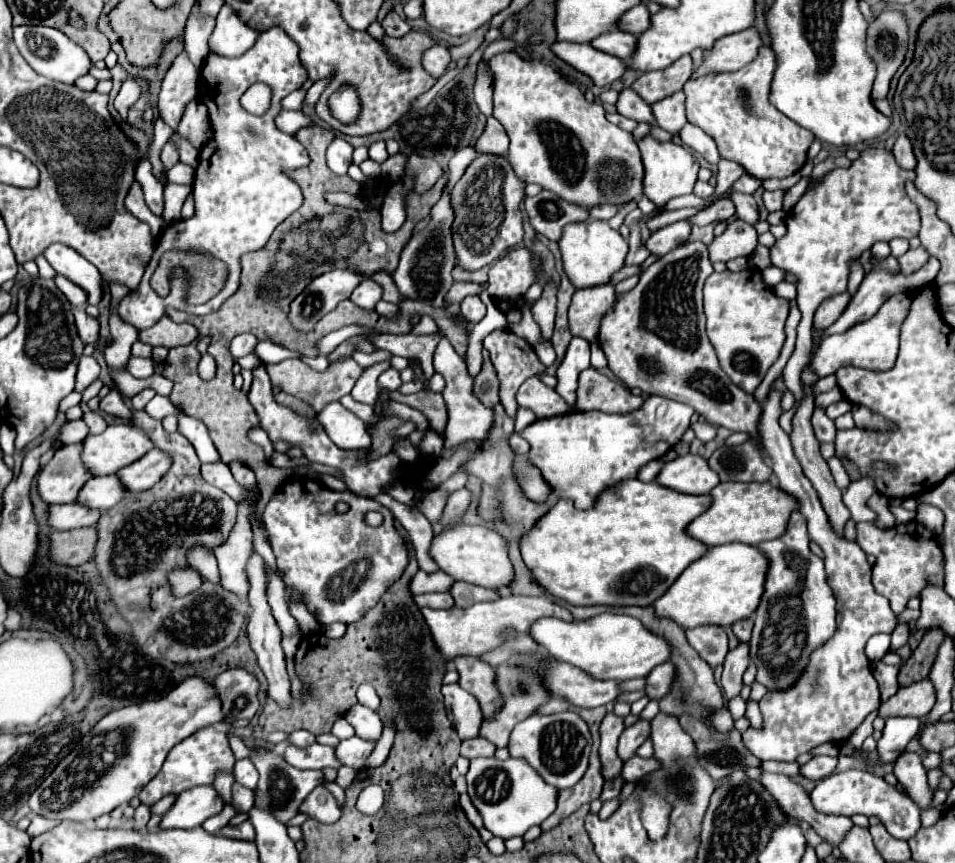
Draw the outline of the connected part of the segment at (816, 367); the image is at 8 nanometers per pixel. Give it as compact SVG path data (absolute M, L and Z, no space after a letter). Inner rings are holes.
M894 295L880 307L880 311L872 319L854 325L846 333L826 337L826 341L822 341L816 347L808 369L814 371L814 375L818 375L818 377L836 373L840 367L846 367L846 365L854 365L854 367L862 367L862 369L870 369L870 371L890 369L898 355L898 329L900 329L902 319L908 313L908 305L910 305L908 295Z

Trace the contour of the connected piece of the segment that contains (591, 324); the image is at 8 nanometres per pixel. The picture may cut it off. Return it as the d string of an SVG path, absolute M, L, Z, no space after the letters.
M598 285L596 289L578 289L568 309L568 321L572 335L596 341L598 325L602 317L614 307L614 285Z

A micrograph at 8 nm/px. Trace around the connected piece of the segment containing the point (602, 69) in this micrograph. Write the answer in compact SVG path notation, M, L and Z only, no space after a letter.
M562 41L562 43L554 43L550 49L558 59L562 59L576 71L590 77L596 87L610 85L626 71L626 65L618 57L602 53L594 47L590 47L588 43L582 45L582 43Z

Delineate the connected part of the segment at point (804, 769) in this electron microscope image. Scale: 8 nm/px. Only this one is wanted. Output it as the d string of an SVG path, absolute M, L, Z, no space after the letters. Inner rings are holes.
M814 757L810 763L800 767L800 773L808 779L820 781L820 779L828 777L830 773L834 773L836 765L838 765L838 757Z

